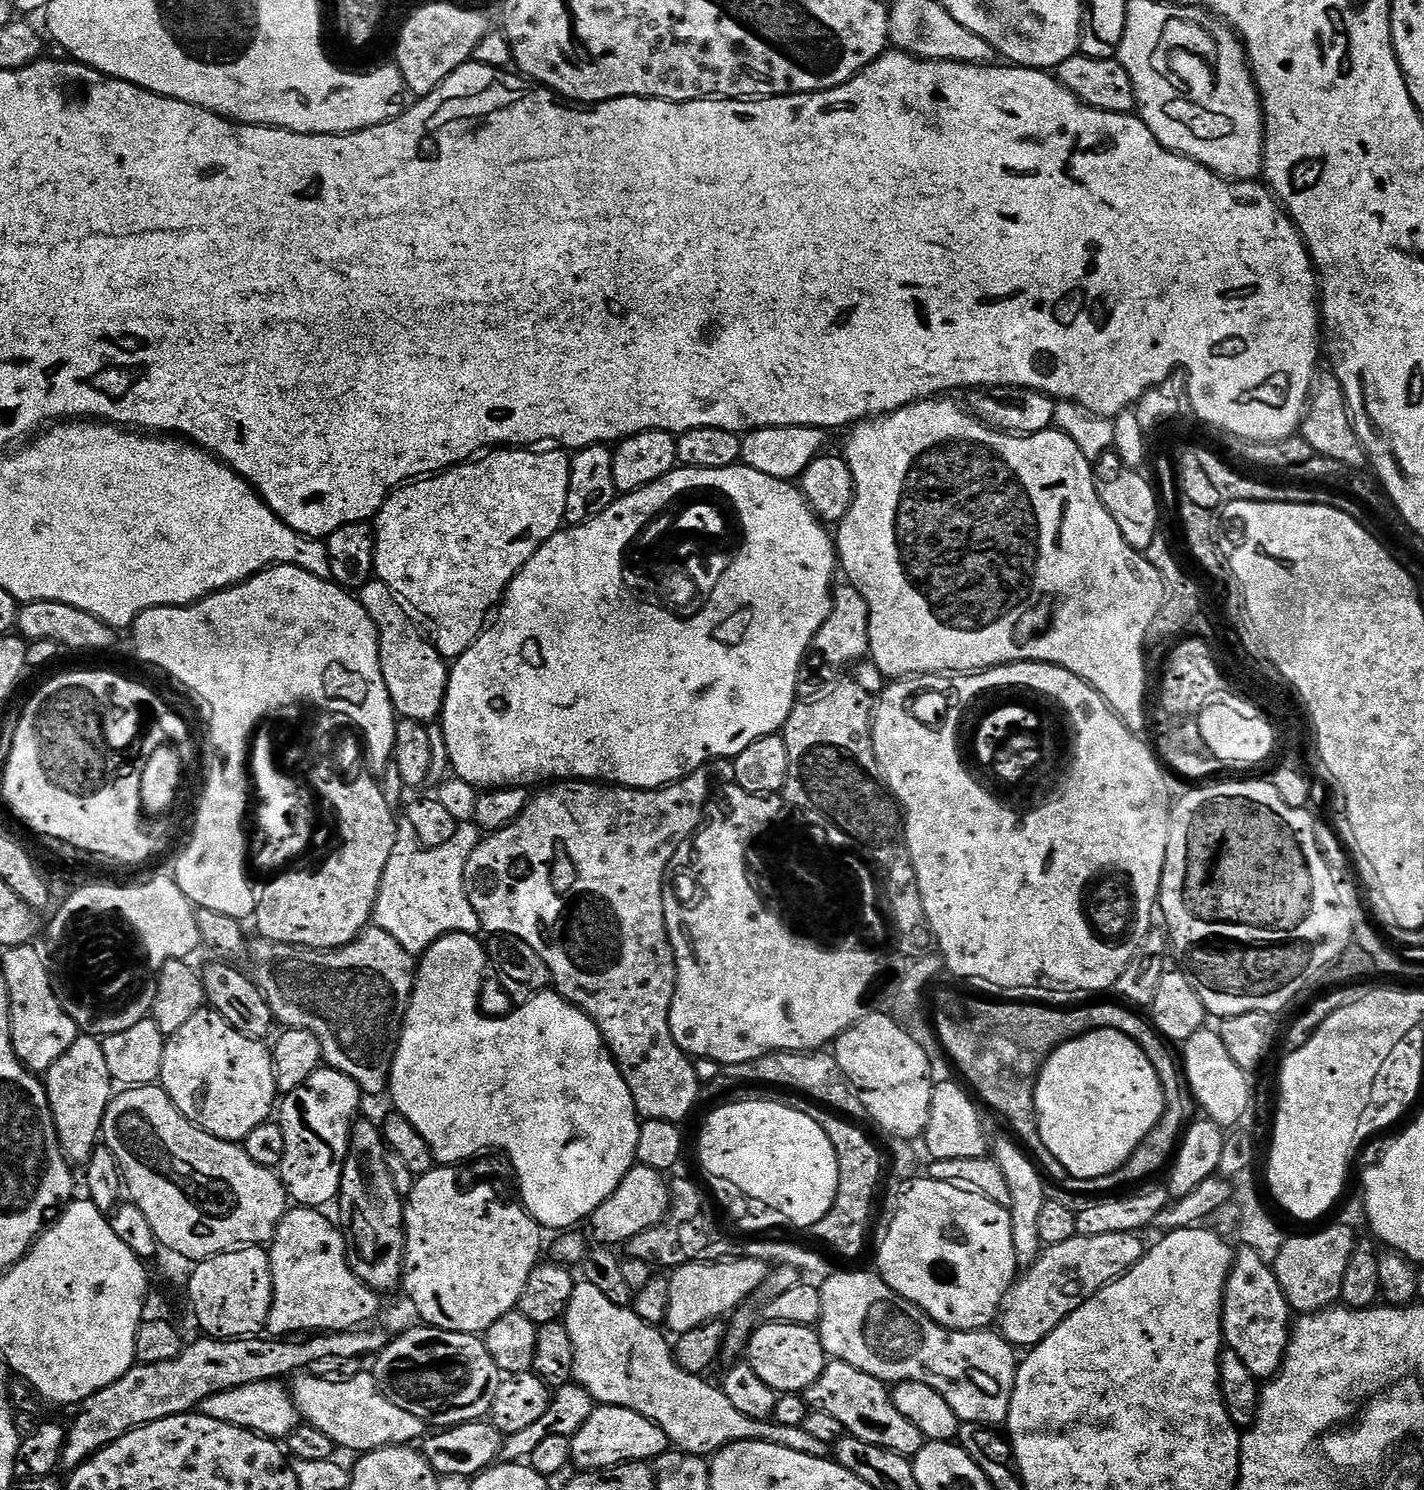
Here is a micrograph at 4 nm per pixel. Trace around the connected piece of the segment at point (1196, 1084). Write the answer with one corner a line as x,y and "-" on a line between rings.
1203,1028
1186,1040
1182,1048
1184,1048
1182,1075
1188,1085
1189,1092
1192,1093
1192,1099
1198,1105
1199,1111
1207,1119
1213,1120
1215,1124
1219,1124
1225,1130
1236,1125
1238,1118
1249,1115
1251,1108
1248,1107
1252,1104
1252,1084
1248,1081
1250,1079
1249,1073
1243,1072
1238,1066
1238,1062
1234,1062
1234,1058
1231,1058
1230,1054
1227,1053
1219,1031

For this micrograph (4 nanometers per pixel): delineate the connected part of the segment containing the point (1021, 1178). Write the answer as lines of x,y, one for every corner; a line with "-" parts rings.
1015,1139
1012,1140
1000,1140
997,1144
995,1141
991,1145
990,1152
998,1166
1002,1168
1002,1175
1006,1178
1006,1186
1010,1190
1010,1202
1007,1209
1014,1234
1016,1266
1017,1269
1027,1270
1030,1266
1034,1266
1034,1262
1042,1251
1042,1245
1038,1238
1038,1217
1041,1214
1042,1206
1048,1200
1044,1193
1046,1180
1031,1155

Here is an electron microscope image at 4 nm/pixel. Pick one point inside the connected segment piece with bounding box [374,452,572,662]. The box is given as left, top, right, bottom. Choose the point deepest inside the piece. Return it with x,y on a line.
449,550

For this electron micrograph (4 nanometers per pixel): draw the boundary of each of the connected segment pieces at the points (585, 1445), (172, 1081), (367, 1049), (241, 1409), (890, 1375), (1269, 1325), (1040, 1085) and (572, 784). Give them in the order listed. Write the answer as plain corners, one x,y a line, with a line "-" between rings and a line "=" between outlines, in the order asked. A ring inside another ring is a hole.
602,1404
593,1407
590,1418
586,1418
586,1426
573,1436
571,1463
581,1472
596,1472
600,1468
613,1468
619,1464
635,1464
652,1462
663,1452
669,1451
668,1436
650,1418
642,1418
634,1410
626,1410
622,1406
=
205,1006
201,1008
182,1030
173,1036
167,1037
164,1053
162,1054
162,1070
160,1071
159,1087
174,1102
174,1106
190,1123
197,1124
210,1135
220,1140
242,1142
254,1126
269,1123
271,1114
278,1104
275,1066
273,1053
269,1045
264,1045
263,1039
256,1036
247,1036
244,1032
234,1030
222,1014
=
375,926
365,928
346,946
327,950
299,948
297,944
276,944
263,938
257,941
250,948
250,975
266,998
273,1017
279,1023
281,1020
285,1029
308,1030
318,1038
323,1063
349,1076
365,1097
376,1096
379,1092
387,1093
400,1031
410,1006
412,987
416,985
417,961
413,956
402,950
402,946
398,946
386,930
=
263,1380
250,1382
246,1386
238,1386
234,1390
222,1390
213,1396
207,1396
200,1403
199,1413
206,1418
214,1418
218,1422
226,1422
230,1426
245,1428
267,1436
269,1440
283,1441
301,1423
300,1411
292,1401
292,1394
287,1383
280,1380
=
833,1271
832,1277
821,1286
820,1297
822,1298
822,1314
820,1315
818,1331
820,1333
820,1341
822,1342
825,1353
827,1353
832,1360
841,1360
842,1362
846,1362
850,1366
854,1366
858,1370
862,1370
874,1378
878,1378
885,1382
891,1382
893,1385
898,1385
902,1382
922,1382
922,1386
930,1386
930,1390
938,1390
938,1394
942,1394
942,1398
946,1398
946,1402
950,1402
950,1410
954,1410
954,1414
958,1414
958,1418
963,1423
1000,1426
1007,1421
1008,1411
1010,1410
1010,1398
1012,1397
1012,1391
1014,1390
1014,1382
1016,1381
1018,1356
1012,1345
1000,1335
999,1331
981,1330
979,1332
955,1332
949,1328
944,1328
938,1322
934,1322
930,1319
917,1304
911,1304
906,1298
902,1298
897,1294
897,1292
895,1292
875,1271
=
1241,1247
1232,1257
1232,1269
1224,1287
1222,1326
1227,1351
1246,1362
1250,1374
1267,1382
1282,1366
1290,1335
1290,1309
1278,1286
1273,1265
1262,1262
1254,1250
=
1109,1028
1089,1030
1075,1038
1065,1039
1062,1047
1056,1048
1049,1054
1048,1061
1040,1067
1040,1074
1036,1078
1036,1128
1040,1132
1046,1150
1050,1150
1050,1154
1054,1154
1054,1158
1058,1158
1058,1162
1068,1171
1069,1176
1079,1180
1099,1182
1099,1180
1103,1181
1107,1178
1111,1172
1119,1172
1121,1166
1130,1158
1130,1154
1134,1154
1134,1150
1138,1150
1138,1146
1151,1137
1154,1126
1158,1126
1163,1113
1162,1082
1158,1082
1158,1074
1154,1070
1150,1058
1146,1058
1144,1049
1138,1047
1130,1038
1126,1038
1126,1034
1115,1032
=
707,771
691,772
673,784
662,788
626,788
613,786
607,782
593,782
583,778
569,778
547,785
545,792
531,797
525,809
518,814
516,820
508,823
495,832
485,835
480,845
470,854
470,862
466,862
466,898
470,898
470,906
474,906
474,914
478,914
481,929
488,934
513,936
522,938
526,946
537,952
538,958
546,962
552,975
551,983
555,991
564,999
576,1005
586,1013
598,1026
604,1043
612,1053
612,1060
618,1066
630,1094
634,1098
637,1117
644,1120
671,1120
684,1122
692,1112
696,1099
700,1096
702,1085
695,1076
695,1066
687,1052
682,1051
678,1042
674,1042
674,1034
670,1030
670,1006
676,989
676,955
672,953
672,943
666,930
664,902
666,899
666,877
668,867
678,850
687,840
692,839
700,831
706,819
706,809
710,803
708,796

